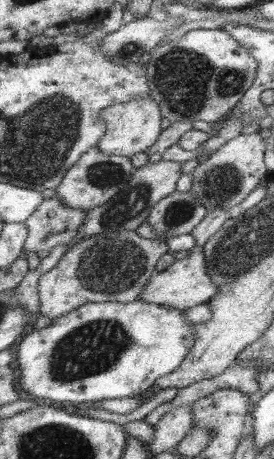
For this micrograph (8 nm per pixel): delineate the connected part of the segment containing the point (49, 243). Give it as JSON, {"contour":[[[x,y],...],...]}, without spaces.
{"contour":[[[56,196],[44,200],[24,222],[28,237],[23,247],[27,253],[37,253],[40,250],[50,251],[59,244],[67,245],[78,234],[86,214],[88,212],[62,205]]]}

